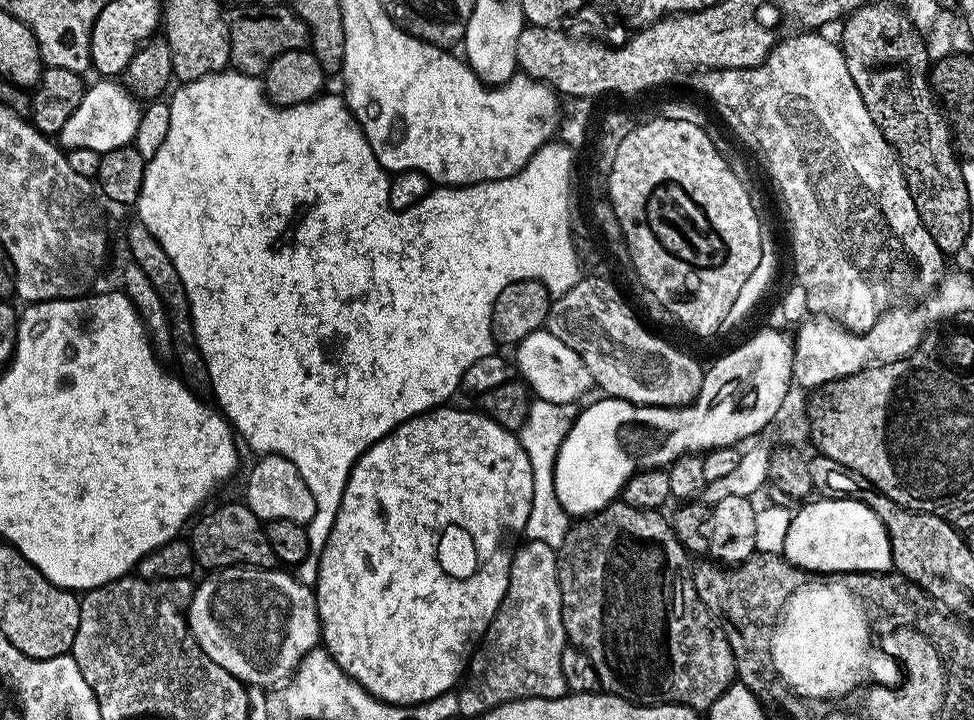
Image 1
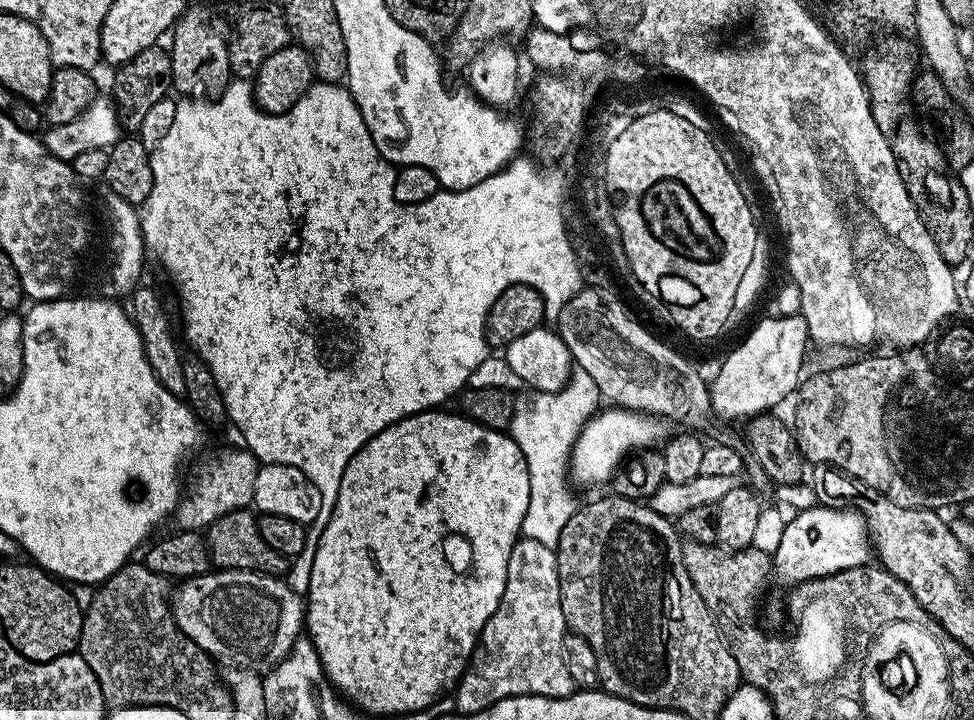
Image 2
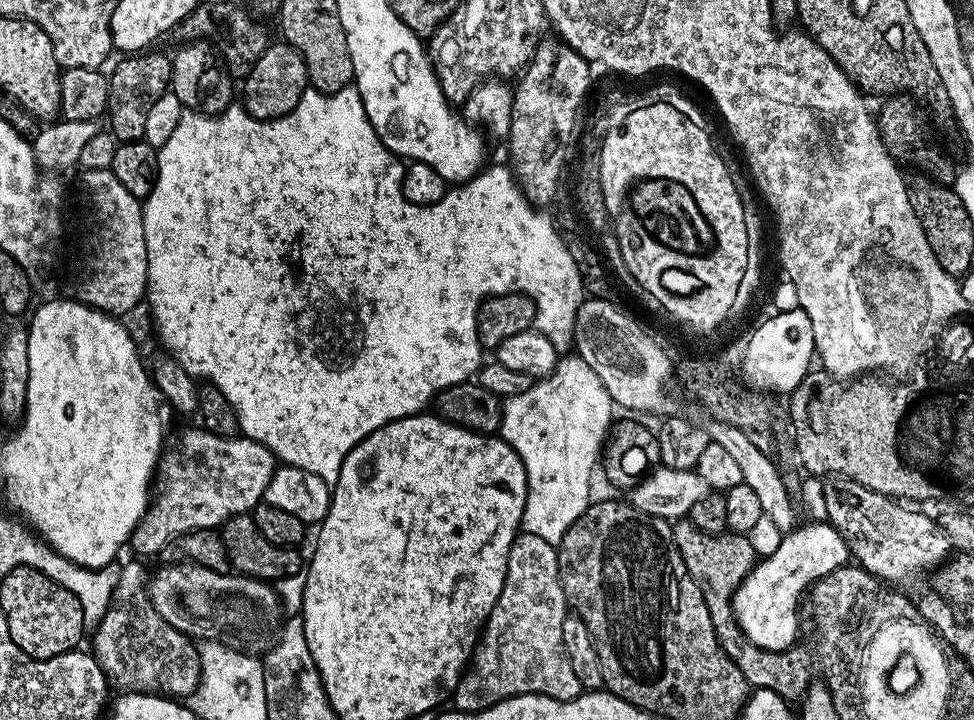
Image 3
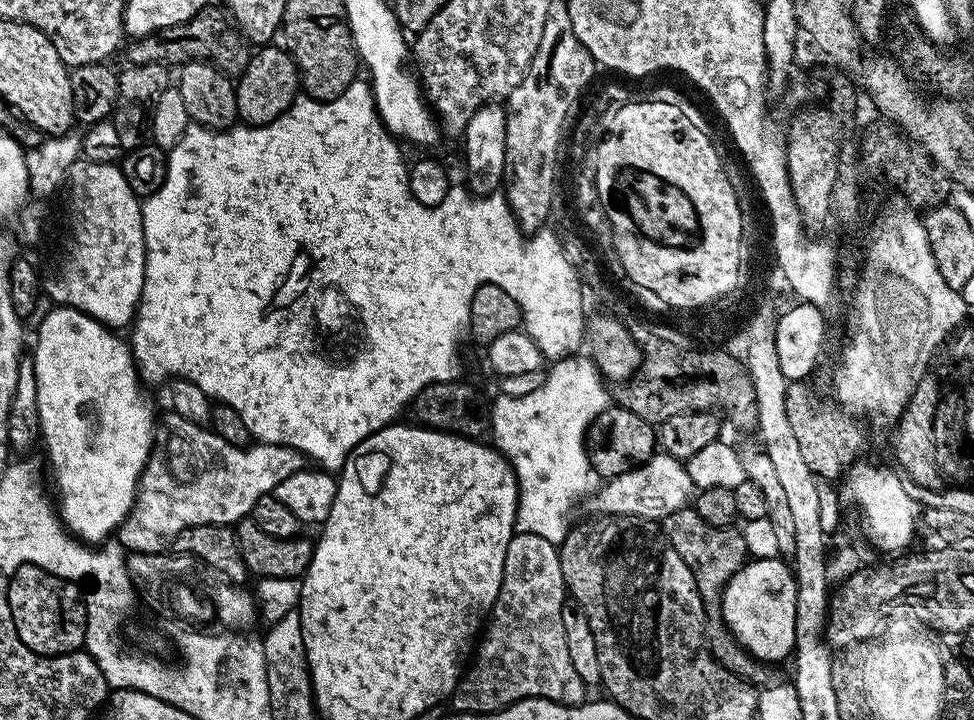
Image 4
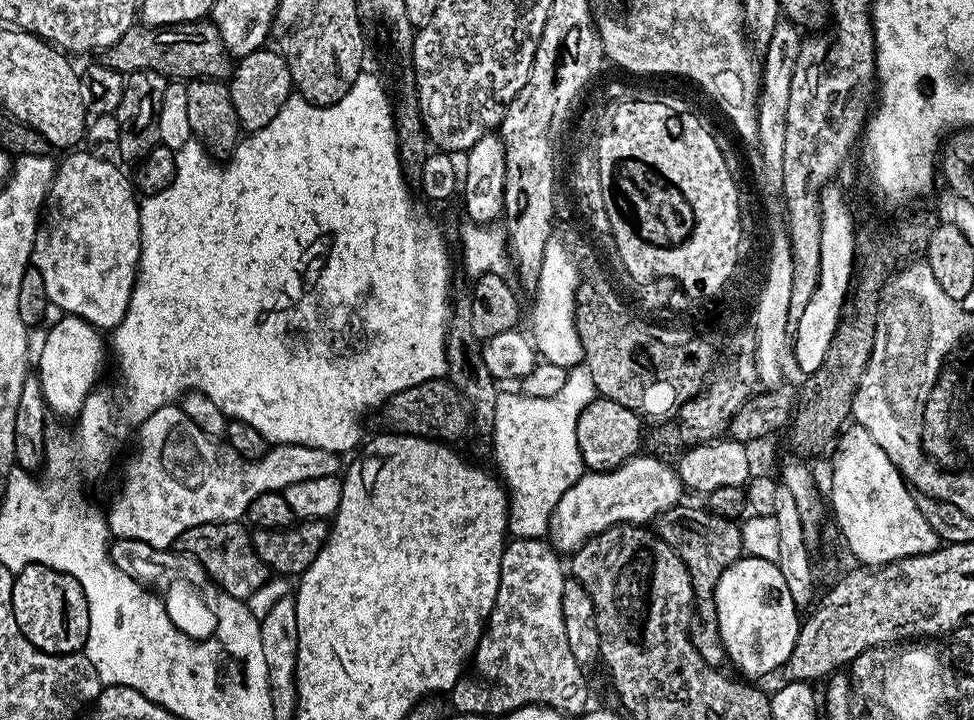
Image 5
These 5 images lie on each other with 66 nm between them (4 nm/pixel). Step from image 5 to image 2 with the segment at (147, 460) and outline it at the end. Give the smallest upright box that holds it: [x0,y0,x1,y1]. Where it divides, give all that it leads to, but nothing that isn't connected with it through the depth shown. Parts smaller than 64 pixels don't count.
[174,447,261,530]

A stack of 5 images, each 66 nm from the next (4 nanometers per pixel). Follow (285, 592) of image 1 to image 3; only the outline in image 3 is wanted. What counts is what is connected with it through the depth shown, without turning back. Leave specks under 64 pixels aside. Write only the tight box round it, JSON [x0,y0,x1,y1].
[148,560,282,652]

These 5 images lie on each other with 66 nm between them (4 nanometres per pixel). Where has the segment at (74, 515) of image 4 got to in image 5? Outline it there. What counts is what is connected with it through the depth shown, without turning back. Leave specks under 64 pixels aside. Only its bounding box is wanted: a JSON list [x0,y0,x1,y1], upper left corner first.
[38,314,106,417]

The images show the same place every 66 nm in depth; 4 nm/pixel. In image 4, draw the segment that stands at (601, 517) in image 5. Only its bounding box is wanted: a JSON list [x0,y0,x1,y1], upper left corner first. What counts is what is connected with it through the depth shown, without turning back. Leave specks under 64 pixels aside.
[592,454,694,522]

